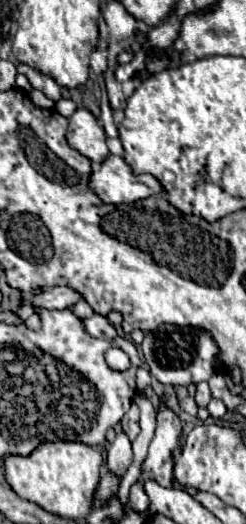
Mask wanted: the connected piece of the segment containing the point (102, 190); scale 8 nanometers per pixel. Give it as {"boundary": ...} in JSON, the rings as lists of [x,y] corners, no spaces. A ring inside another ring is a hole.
{"boundary":[[[109,155],[89,181],[89,187],[105,203],[121,205],[147,199],[151,195],[161,195],[163,187],[153,175],[135,175],[123,157]]]}

